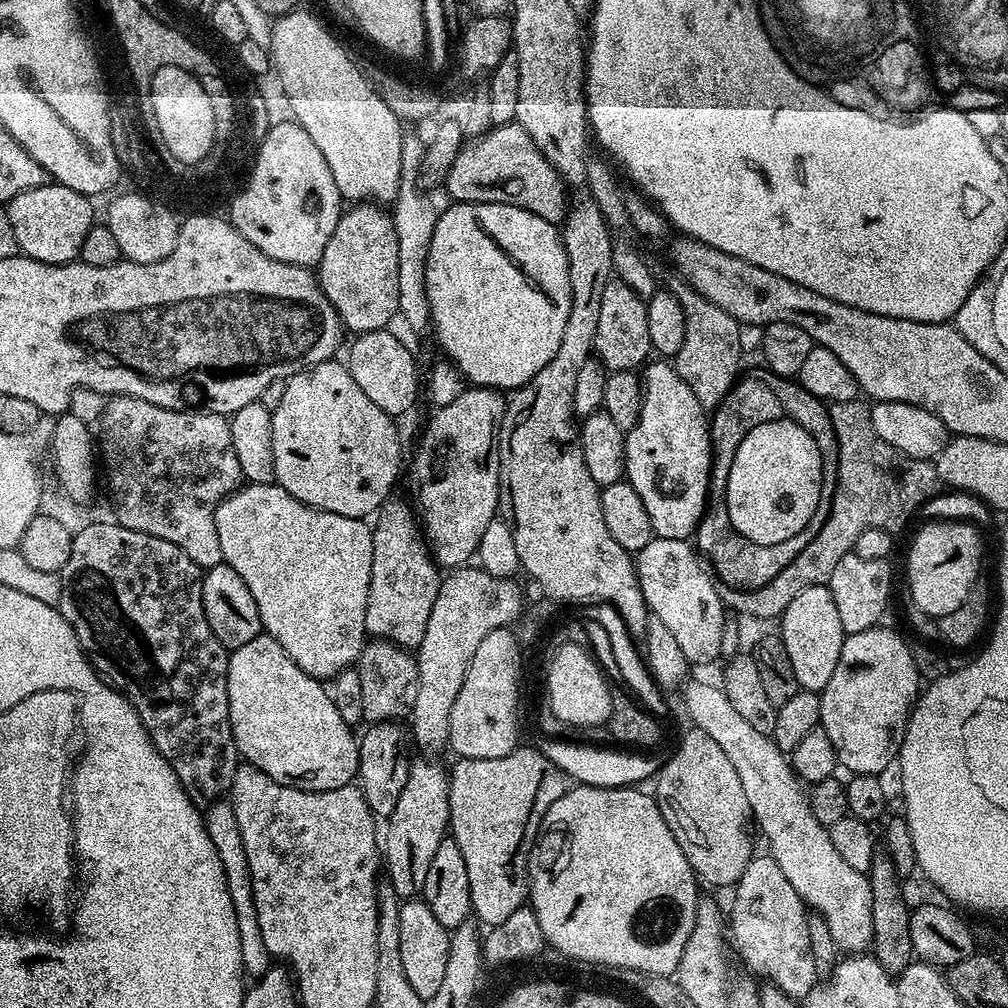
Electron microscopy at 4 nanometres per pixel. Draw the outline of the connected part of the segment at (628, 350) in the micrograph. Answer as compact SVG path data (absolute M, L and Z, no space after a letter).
M614 278L606 286L606 294L602 296L601 316L598 317L598 334L594 352L609 373L631 372L639 369L649 359L647 356L653 355L650 326L646 322L647 313L648 305L645 299L623 281Z

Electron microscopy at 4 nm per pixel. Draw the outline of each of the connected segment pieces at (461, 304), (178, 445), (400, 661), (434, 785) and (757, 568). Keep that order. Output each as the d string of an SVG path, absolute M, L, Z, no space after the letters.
M452 202L449 205L448 209L444 208L439 213L437 225L434 226L434 236L430 241L430 252L426 259L425 288L426 298L429 300L431 331L436 331L436 340L444 347L443 355L455 364L461 377L469 385L491 390L504 390L502 388L519 390L525 384L530 384L538 372L554 358L554 354L558 354L558 346L562 346L562 334L566 334L566 322L570 318L570 310L572 309L572 295L570 294L568 259L561 229L518 206L510 206L509 204Z
M113 396L108 400L108 409L102 421L104 428L104 456L102 452L102 468L108 471L108 484L112 487L112 500L116 503L115 523L126 526L130 530L138 530L142 534L150 534L154 538L162 538L166 542L174 542L202 570L207 570L224 563L222 542L218 542L216 529L216 507L226 497L241 487L242 477L238 466L238 454L234 454L234 438L230 438L230 420L227 415L207 410L175 410L154 406L154 402L134 398L133 396Z
M377 640L365 643L363 652L360 653L358 671L362 678L362 710L364 720L369 725L400 722L404 716L411 717L414 710L414 701L418 699L418 666L415 655L403 648L397 647L386 640Z
M413 759L409 766L409 776L406 778L405 789L402 790L401 798L398 799L398 804L394 808L394 812L390 819L387 821L388 825L388 837L383 837L382 840L382 860L386 865L386 872L388 868L388 880L390 883L391 891L395 892L397 897L400 898L412 898L417 894L423 893L424 887L426 886L426 874L430 874L430 864L434 862L434 856L438 854L438 846L442 846L442 842L449 835L450 832L450 821L451 821L451 812L450 812L450 776L446 771L446 768L443 768L436 760L417 760Z
M708 492L708 503L705 513L701 517L700 526L696 536L702 540L709 538L710 548L707 559L715 577L728 588L734 589L760 589L768 584L774 576L777 576L818 536L819 531L826 524L827 518L832 513L833 502L824 500L823 494L819 494L818 506L810 518L810 522L792 538L785 542L772 544L744 544L740 538L726 538L724 536L736 536L736 528L730 522L729 508L726 506L726 496L720 496L716 500L716 492Z

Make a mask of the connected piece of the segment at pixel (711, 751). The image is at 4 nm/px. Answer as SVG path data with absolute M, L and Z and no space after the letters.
M691 730L680 740L680 749L659 769L654 795L662 818L670 826L693 872L716 888L735 885L754 855L748 837L750 813L738 770L726 758L726 750L710 734Z

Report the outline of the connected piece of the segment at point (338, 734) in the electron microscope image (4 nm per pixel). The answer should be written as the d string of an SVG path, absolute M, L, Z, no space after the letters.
M261 634L246 642L246 646L238 646L231 649L228 657L228 705L230 706L230 722L232 723L232 733L236 743L236 751L247 763L253 764L262 774L274 778L274 782L282 782L291 788L297 788L303 792L329 792L335 788L344 788L347 784L353 783L357 779L359 770L359 750L360 746L357 737L352 737L353 729L346 722L342 722L342 714L338 714L338 706L332 700L329 689L323 688L321 681L317 677L306 674L278 646L278 642L273 636Z

